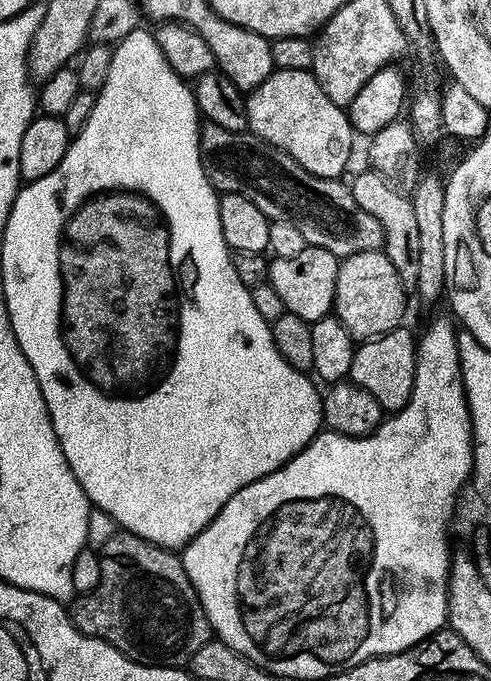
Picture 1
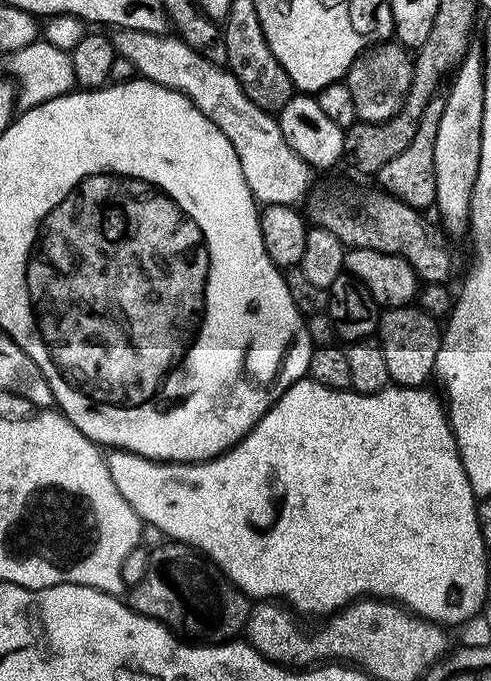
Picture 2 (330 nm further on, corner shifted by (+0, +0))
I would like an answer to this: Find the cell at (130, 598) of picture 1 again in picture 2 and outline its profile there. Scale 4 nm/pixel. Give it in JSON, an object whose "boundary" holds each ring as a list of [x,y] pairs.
{"boundary":[[[165,542],[151,549],[148,573],[144,575],[142,582],[131,585],[130,592],[130,607],[135,612],[154,618],[158,623],[183,634],[189,641],[202,644],[222,644],[237,639],[243,633],[252,609],[249,597],[245,596],[223,572],[213,567],[203,555],[197,554],[187,544],[179,542]]]}

